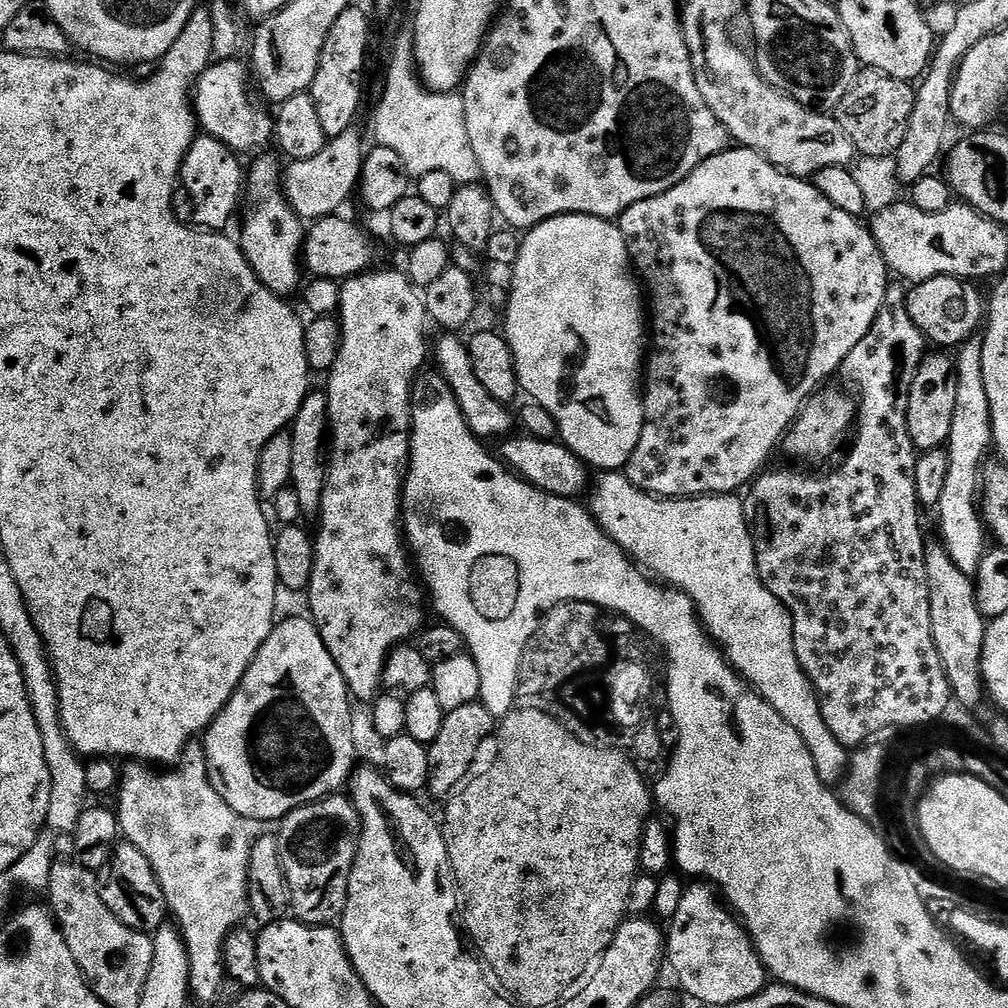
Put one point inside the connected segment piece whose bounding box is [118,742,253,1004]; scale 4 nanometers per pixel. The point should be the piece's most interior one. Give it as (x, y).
(198, 848)

